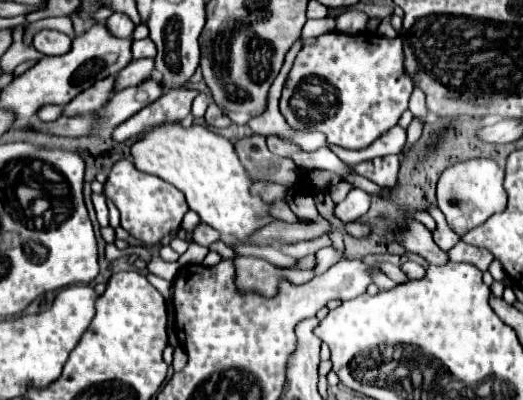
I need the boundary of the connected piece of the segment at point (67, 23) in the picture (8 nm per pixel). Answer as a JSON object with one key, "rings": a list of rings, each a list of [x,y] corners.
{"rings":[[[52,17],[52,19],[42,19],[40,21],[42,29],[58,29],[62,33],[68,33],[70,37],[74,37],[74,27],[72,21],[68,17]]]}

